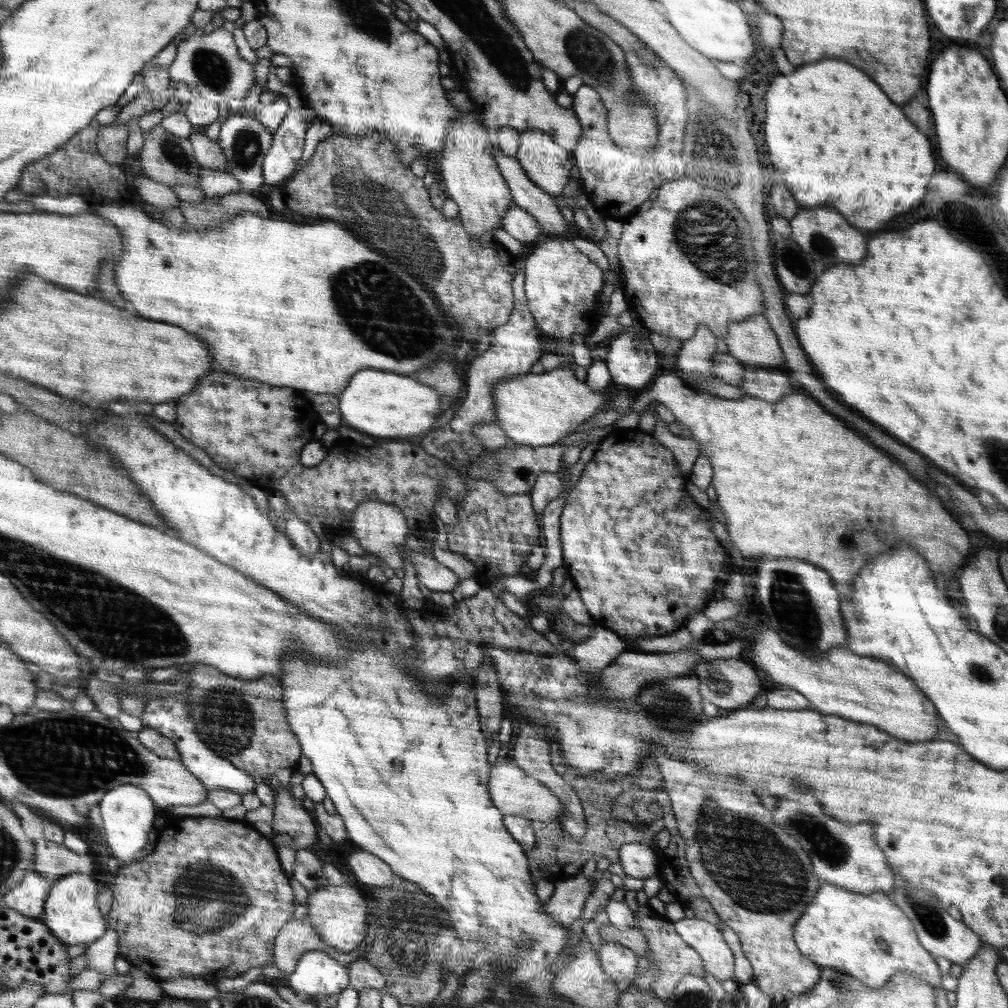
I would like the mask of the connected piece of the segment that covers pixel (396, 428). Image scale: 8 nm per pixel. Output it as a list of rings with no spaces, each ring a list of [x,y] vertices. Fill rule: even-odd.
[[[372,368],[352,377],[352,384],[340,394],[339,410],[348,427],[368,435],[394,439],[396,436],[418,436],[432,430],[432,424],[438,418],[438,392],[414,378]]]

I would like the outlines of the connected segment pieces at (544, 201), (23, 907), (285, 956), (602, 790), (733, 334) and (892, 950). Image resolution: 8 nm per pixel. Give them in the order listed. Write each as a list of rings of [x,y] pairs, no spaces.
[[[498,148],[494,155],[500,170],[503,170],[504,181],[511,186],[511,194],[516,205],[530,213],[545,234],[567,234],[571,222],[566,221],[554,198],[528,179],[515,157],[506,156]]]
[[[27,873],[19,886],[4,896],[4,902],[25,917],[41,919],[52,886],[41,873]]]
[[[308,919],[291,920],[279,932],[279,937],[276,939],[274,964],[283,972],[284,976],[283,980],[278,982],[285,982],[288,976],[295,972],[299,960],[308,951],[329,953],[342,964],[350,965],[363,956],[366,949],[366,940],[363,940],[360,946],[352,952],[339,951],[315,932],[314,925],[310,924]]]
[[[555,738],[550,739],[551,762],[554,764],[554,770],[570,785],[574,787],[579,800],[582,802],[585,812],[587,829],[582,840],[575,840],[575,837],[566,833],[566,828],[560,820],[552,822],[531,821],[534,827],[536,844],[532,850],[527,852],[530,861],[530,870],[532,870],[532,880],[538,882],[546,879],[550,882],[562,883],[564,878],[572,878],[580,872],[586,871],[591,865],[594,865],[600,858],[608,858],[611,863],[619,862],[620,847],[630,842],[644,842],[655,836],[654,830],[635,829],[628,821],[617,819],[612,815],[612,804],[616,804],[616,798],[620,793],[637,789],[640,793],[652,792],[654,790],[666,789],[665,780],[659,769],[659,764],[654,760],[646,760],[637,766],[637,770],[629,772],[626,776],[617,776],[608,778],[602,774],[584,775],[576,772],[575,768],[568,764],[564,759],[562,745]]]
[[[755,314],[740,323],[732,322],[727,331],[724,341],[728,345],[729,353],[747,367],[784,369],[786,362],[783,350],[775,332],[762,314]]]
[[[824,883],[820,896],[796,924],[800,952],[820,966],[830,966],[858,978],[868,988],[882,988],[897,972],[919,976],[932,986],[941,986],[942,974],[935,958],[918,941],[912,921],[882,892],[870,896]]]

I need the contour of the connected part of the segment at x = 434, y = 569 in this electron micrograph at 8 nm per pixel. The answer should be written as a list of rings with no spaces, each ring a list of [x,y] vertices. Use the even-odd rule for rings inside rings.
[[[404,545],[401,547],[401,556],[414,565],[419,581],[431,591],[451,592],[461,582],[456,573],[438,563],[433,556],[428,556],[427,553],[412,552]]]

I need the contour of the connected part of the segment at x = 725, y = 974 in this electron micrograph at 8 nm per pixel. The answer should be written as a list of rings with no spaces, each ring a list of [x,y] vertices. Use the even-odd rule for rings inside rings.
[[[684,917],[675,923],[679,934],[703,959],[703,967],[718,981],[730,980],[734,968],[732,948],[726,943],[721,929],[711,921]]]

